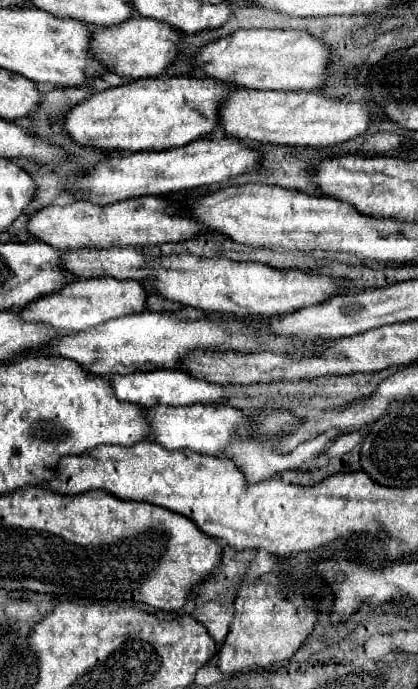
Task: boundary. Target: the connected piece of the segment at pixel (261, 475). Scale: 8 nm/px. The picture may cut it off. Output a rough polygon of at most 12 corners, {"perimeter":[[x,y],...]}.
{"perimeter":[[325,432],[281,454],[257,438],[227,456],[247,480],[259,482],[305,468],[337,432]]}

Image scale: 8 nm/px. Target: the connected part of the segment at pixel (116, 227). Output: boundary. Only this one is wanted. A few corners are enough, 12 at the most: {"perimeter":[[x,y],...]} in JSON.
{"perimeter":[[159,196],[33,214],[53,248],[153,248],[203,232]]}

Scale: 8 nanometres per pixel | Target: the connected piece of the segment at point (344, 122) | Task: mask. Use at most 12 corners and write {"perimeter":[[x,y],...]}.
{"perimeter":[[241,88],[221,126],[239,140],[335,146],[365,136],[367,102]]}

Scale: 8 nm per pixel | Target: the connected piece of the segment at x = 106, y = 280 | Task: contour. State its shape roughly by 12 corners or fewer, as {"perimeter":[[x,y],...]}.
{"perimeter":[[75,280],[23,308],[59,332],[143,312],[137,280]]}

